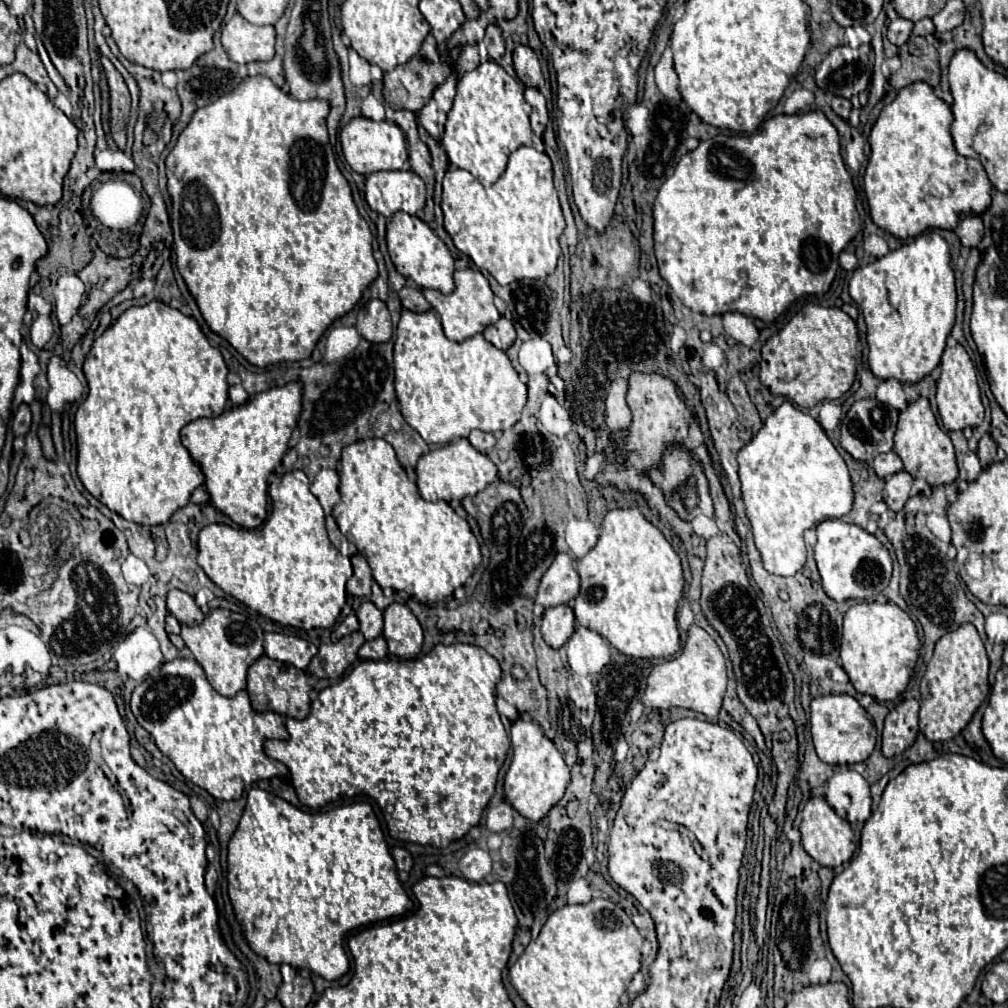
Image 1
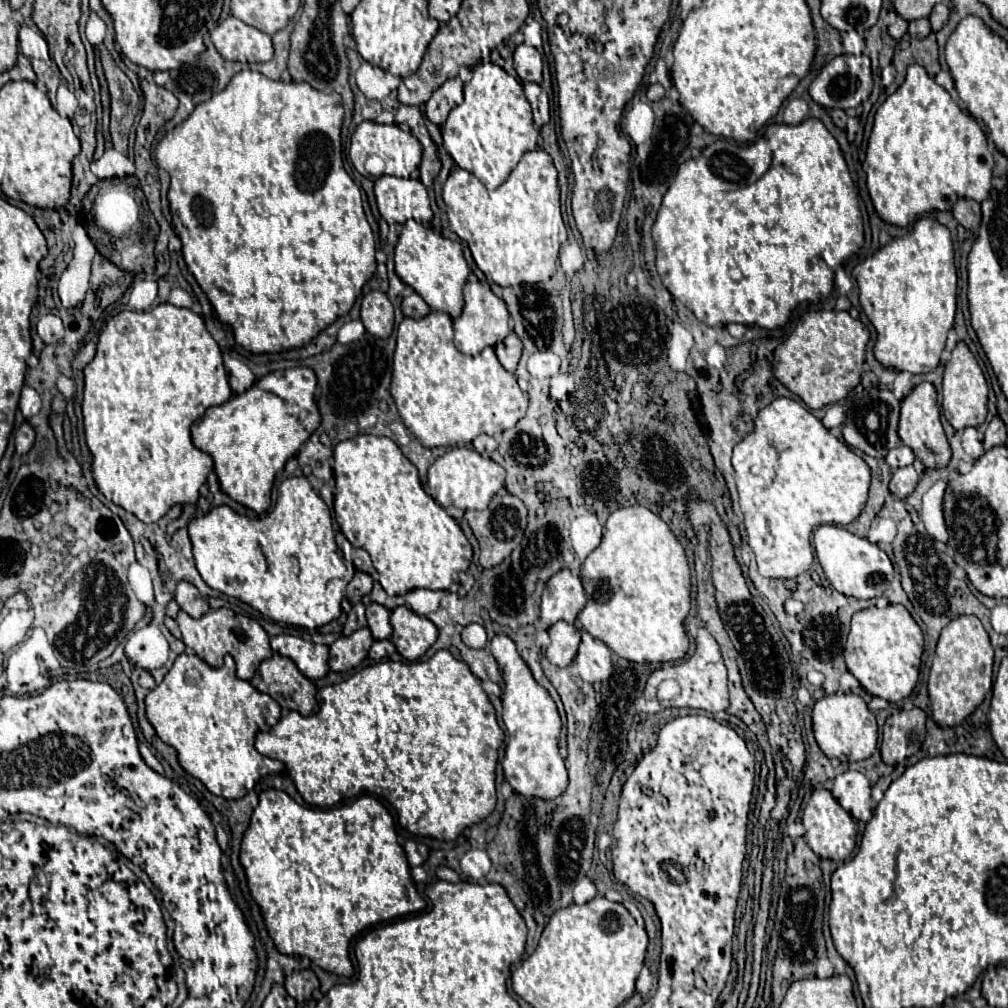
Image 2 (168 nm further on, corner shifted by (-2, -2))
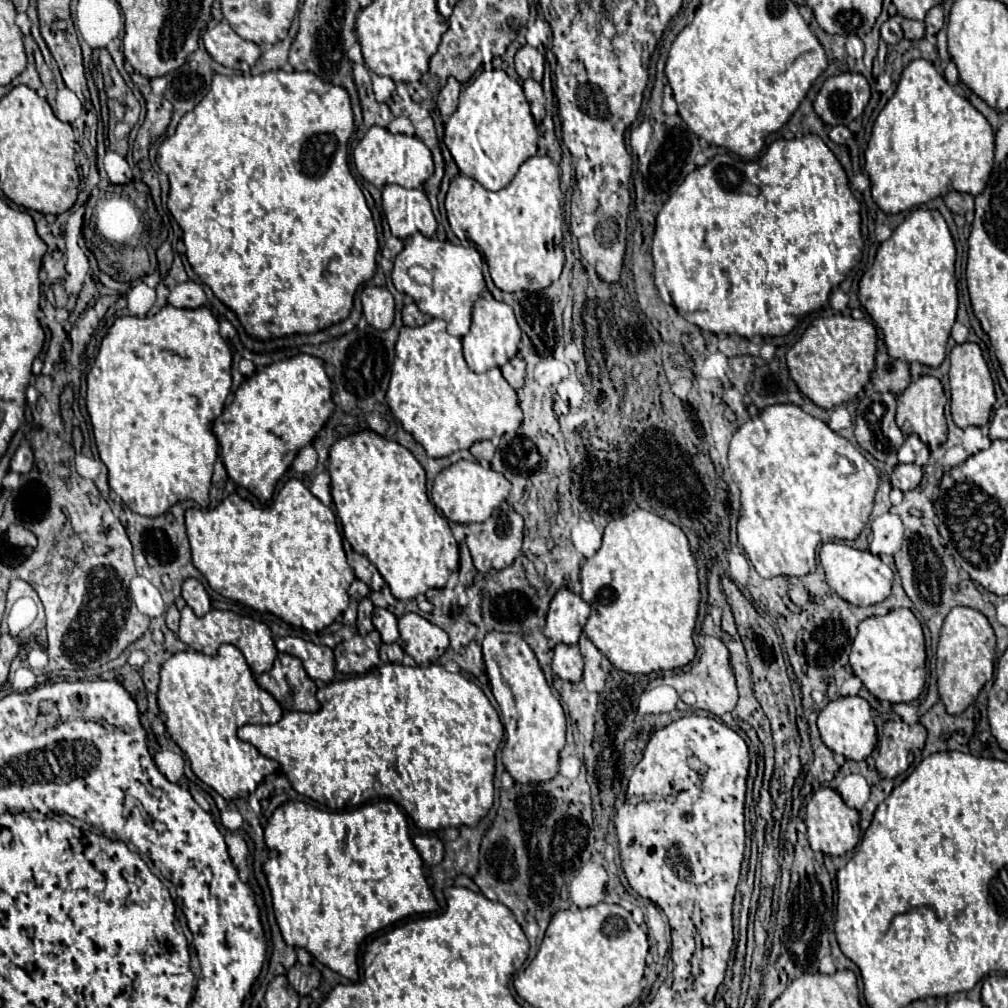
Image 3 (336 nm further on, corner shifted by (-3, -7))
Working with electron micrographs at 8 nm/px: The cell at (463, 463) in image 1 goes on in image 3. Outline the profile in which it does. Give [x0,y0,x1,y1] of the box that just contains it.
[431,460,511,524]

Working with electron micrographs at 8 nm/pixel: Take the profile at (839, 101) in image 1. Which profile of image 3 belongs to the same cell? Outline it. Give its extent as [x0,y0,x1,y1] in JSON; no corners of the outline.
[829,126,851,144]

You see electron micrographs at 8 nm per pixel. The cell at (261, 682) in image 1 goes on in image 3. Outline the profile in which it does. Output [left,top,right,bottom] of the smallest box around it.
[257,654,319,712]

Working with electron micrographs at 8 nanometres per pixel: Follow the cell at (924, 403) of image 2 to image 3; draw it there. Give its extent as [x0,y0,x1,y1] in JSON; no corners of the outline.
[897,376,947,446]

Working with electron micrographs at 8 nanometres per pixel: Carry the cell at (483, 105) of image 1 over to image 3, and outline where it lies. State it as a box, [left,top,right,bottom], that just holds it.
[443,70,537,192]

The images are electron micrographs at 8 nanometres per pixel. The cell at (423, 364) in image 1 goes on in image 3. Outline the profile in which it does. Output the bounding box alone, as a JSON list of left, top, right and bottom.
[387,320,523,458]

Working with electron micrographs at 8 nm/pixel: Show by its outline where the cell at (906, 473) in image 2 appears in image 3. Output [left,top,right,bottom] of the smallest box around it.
[891,464,923,492]

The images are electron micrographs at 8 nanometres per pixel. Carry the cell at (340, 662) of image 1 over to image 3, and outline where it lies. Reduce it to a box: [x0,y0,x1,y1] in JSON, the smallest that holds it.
[335,630,381,674]

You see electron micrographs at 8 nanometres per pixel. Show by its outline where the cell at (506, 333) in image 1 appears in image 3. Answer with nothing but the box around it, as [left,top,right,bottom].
[503,356,525,390]

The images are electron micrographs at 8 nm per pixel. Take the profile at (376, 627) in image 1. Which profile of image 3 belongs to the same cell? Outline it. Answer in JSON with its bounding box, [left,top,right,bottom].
[373,608,399,644]

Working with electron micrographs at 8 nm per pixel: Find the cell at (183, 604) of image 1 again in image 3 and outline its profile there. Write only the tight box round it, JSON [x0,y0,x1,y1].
[183,578,211,616]

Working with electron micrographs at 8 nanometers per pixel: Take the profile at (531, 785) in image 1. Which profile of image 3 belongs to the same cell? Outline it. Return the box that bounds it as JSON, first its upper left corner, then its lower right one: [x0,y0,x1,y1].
[483,630,565,784]

